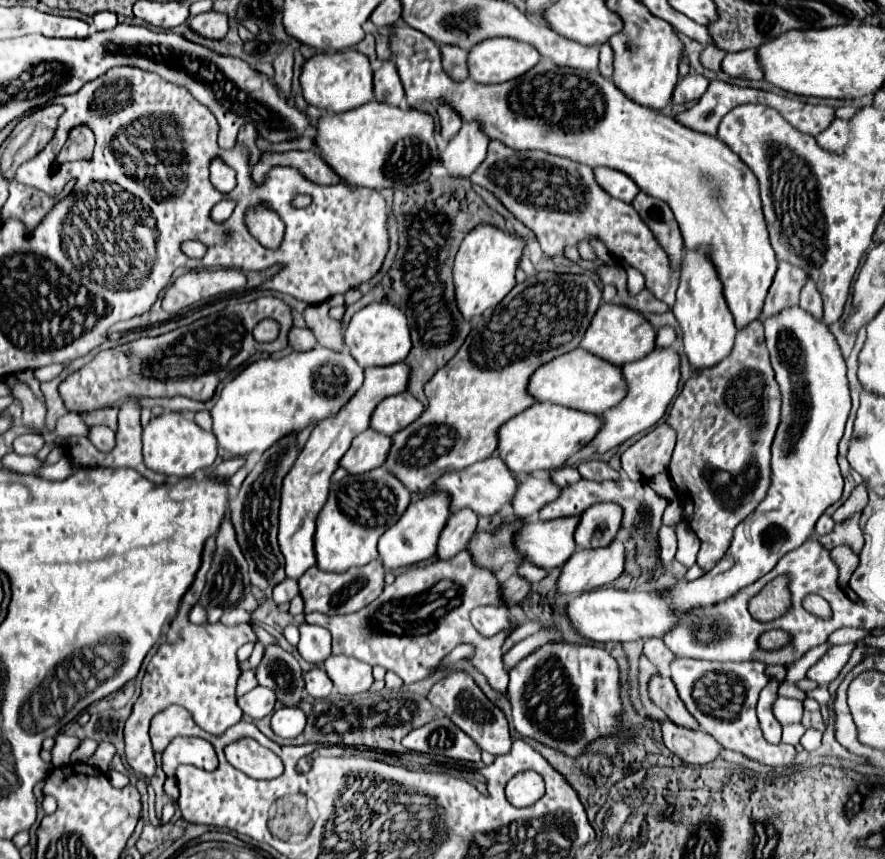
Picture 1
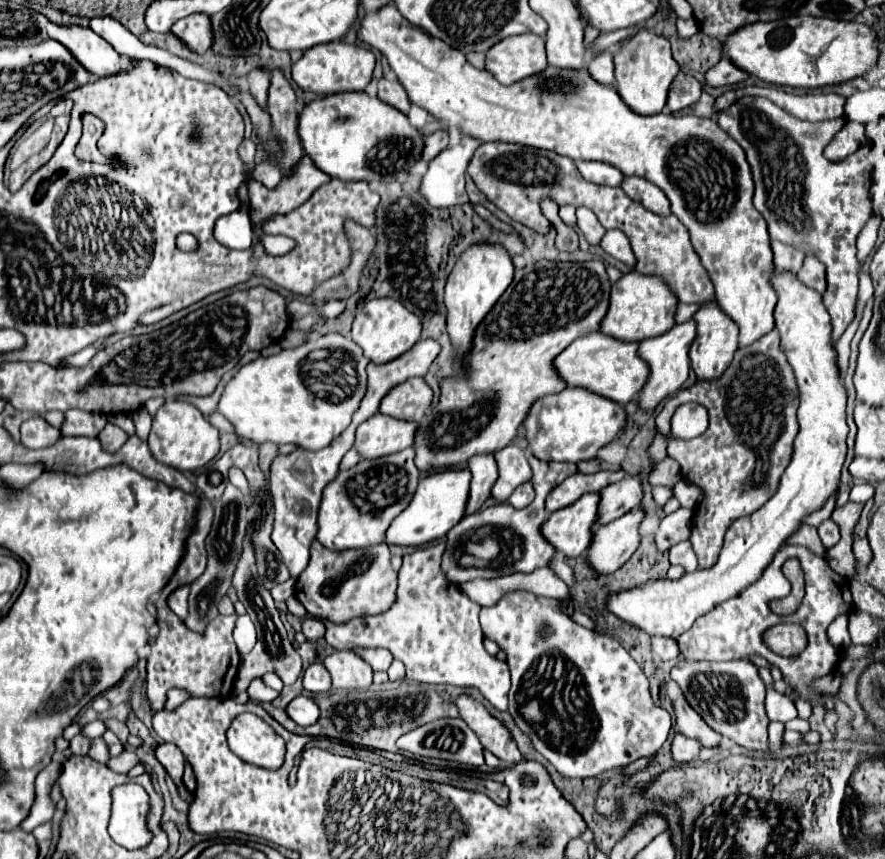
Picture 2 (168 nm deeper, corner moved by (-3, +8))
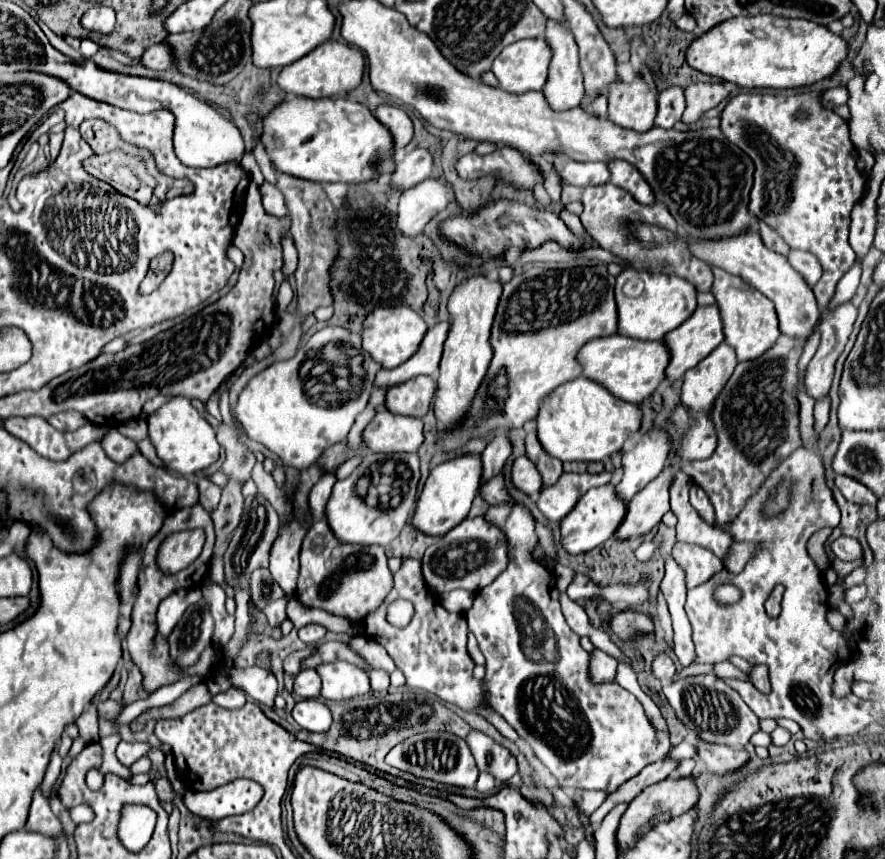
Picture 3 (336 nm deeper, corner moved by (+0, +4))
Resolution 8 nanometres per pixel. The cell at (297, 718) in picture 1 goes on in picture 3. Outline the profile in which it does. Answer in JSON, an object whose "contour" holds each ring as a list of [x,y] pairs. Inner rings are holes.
{"contour":[[[318,699],[298,701],[294,711],[292,711],[292,717],[302,729],[314,731],[314,733],[326,733],[330,729],[330,725],[332,725],[330,709]]]}

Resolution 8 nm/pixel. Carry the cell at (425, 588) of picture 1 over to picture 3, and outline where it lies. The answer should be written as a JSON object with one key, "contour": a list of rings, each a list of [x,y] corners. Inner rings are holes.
{"contour":[[[404,559],[402,569],[394,573],[394,587],[390,589],[390,595],[376,611],[368,613],[366,633],[382,647],[386,647],[396,667],[402,669],[402,673],[406,675],[408,687],[432,693],[438,699],[454,703],[466,711],[476,709],[478,705],[488,705],[488,701],[484,699],[484,691],[480,691],[482,679],[472,677],[474,661],[466,651],[466,619],[460,613],[446,611],[438,595],[428,591],[424,577],[420,575],[420,561]],[[398,597],[414,603],[414,617],[404,629],[396,629],[386,621],[386,607]]]}

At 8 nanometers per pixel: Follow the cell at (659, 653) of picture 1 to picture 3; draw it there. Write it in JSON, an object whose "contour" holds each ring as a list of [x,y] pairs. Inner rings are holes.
{"contour":[[[662,653],[654,659],[654,665],[652,665],[652,673],[658,677],[658,679],[672,679],[676,675],[676,667],[674,667],[674,661]]]}

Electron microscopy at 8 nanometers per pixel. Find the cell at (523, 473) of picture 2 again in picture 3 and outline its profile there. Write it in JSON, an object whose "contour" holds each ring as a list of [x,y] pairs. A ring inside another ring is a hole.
{"contour":[[[526,455],[524,457],[518,457],[514,461],[512,481],[526,495],[534,495],[534,493],[538,493],[542,489],[542,475],[538,473],[536,465]]]}

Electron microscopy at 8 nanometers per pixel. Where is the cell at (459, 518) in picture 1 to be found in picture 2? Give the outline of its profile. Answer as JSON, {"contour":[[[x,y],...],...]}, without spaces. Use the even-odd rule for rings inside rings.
{"contour":[[[475,455],[475,459],[469,461],[471,471],[471,489],[469,489],[469,501],[467,501],[467,509],[465,515],[477,513],[483,503],[489,499],[491,493],[491,483],[495,483],[495,459],[491,459],[491,455]]]}

